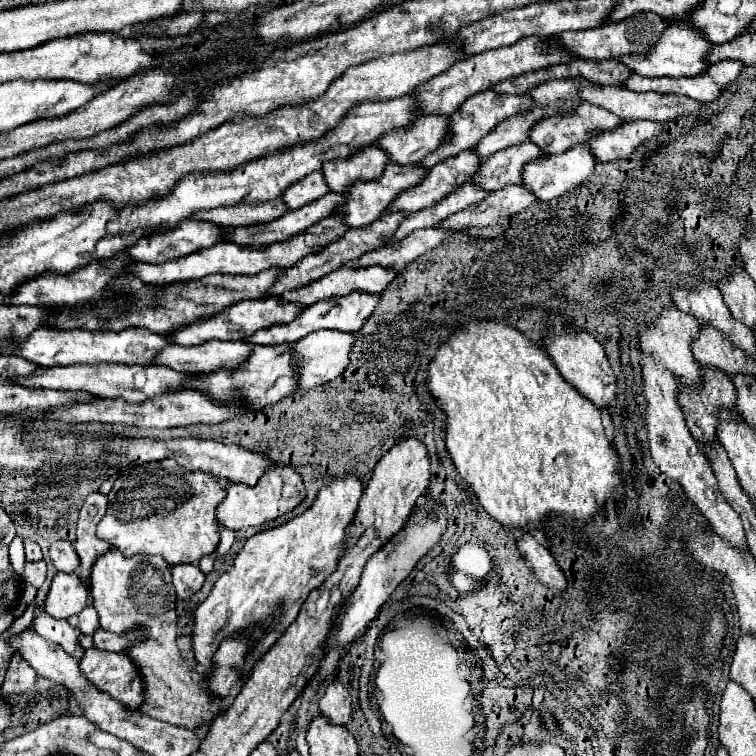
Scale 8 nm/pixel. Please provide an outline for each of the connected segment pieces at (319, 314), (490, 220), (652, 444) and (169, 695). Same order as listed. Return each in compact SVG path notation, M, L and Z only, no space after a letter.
M353 292L351 296L339 296L339 300L321 300L319 304L313 304L311 308L305 308L299 318L295 318L291 324L277 324L265 330L255 332L255 336L249 336L247 340L253 344L281 344L281 342L295 342L301 340L303 336L321 330L321 328L331 328L331 330L343 330L343 332L355 332L353 328L361 328L367 322L367 316L375 310L375 304L379 304L379 296L363 296L361 292Z
M513 184L497 192L491 192L483 202L473 204L471 208L449 216L437 228L445 228L445 230L463 230L467 226L483 228L483 226L497 224L497 220L501 218L511 218L533 204L537 204L535 194L527 192L523 184Z
M643 354L643 380L645 380L643 394L647 398L645 426L649 430L649 450L653 454L655 464L661 468L661 472L675 478L685 488L687 496L703 510L713 530L725 542L729 542L739 550L749 550L739 514L735 514L733 508L727 506L727 500L719 496L719 486L715 484L715 474L711 472L711 464L707 464L707 458L703 456L703 452L699 452L699 446L693 440L687 422L683 420L683 408L679 408L679 384L675 376L671 376L671 372L667 372L651 356Z
M109 550L103 554L93 570L91 570L91 598L93 606L99 614L99 622L103 630L109 632L125 632L129 628L145 628L151 632L151 642L139 642L133 648L129 646L125 652L131 654L133 662L137 662L141 668L139 672L145 678L145 702L139 706L141 712L147 712L149 716L175 724L185 728L197 728L201 724L209 724L221 708L221 700L213 700L207 696L205 686L201 684L205 668L197 664L197 694L201 694L201 706L183 720L181 714L173 714L173 702L175 702L175 686L183 680L183 672L189 672L189 664L183 662L179 656L177 644L175 644L175 588L171 584L171 570L169 564L161 556L131 556L125 558L117 550Z

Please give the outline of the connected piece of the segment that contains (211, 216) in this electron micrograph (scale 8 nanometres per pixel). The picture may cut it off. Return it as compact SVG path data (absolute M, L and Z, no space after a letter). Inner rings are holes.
M279 198L279 200L269 200L263 204L237 204L231 208L213 208L211 212L197 212L195 218L215 222L219 226L237 228L237 226L267 224L271 220L277 220L285 212L289 212L289 208Z

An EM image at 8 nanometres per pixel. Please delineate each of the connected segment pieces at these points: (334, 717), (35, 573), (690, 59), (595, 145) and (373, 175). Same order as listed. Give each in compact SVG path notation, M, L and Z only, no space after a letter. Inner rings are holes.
M341 682L329 684L325 690L325 696L319 700L319 708L325 716L329 716L331 724L345 726L353 714L349 690Z
M43 560L39 562L25 562L25 570L23 570L23 580L27 584L33 584L35 588L39 588L45 580L47 574L47 564Z
M679 22L671 24L659 38L659 42L647 52L647 54L633 54L633 56L623 56L619 58L623 64L627 64L633 72L653 78L653 76L671 76L671 78L681 78L681 76L699 76L703 68L707 66L707 52L711 50L711 42L695 30L695 24L691 22Z
M635 120L631 124L623 124L615 130L597 134L589 138L591 152L601 162L613 162L613 160L627 160L635 150L649 142L651 138L659 136L663 130L657 122L651 120Z
M371 146L351 156L351 160L333 160L323 164L327 186L333 192L343 192L355 184L355 180L377 180L387 168L389 156L383 148Z

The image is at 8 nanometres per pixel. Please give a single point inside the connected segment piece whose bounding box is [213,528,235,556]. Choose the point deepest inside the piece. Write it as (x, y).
(227, 537)

